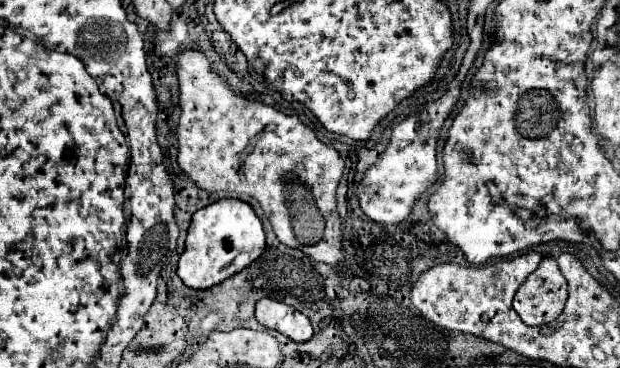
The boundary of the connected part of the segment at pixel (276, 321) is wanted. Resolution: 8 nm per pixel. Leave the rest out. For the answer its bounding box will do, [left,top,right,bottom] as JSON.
[255,297,313,343]

